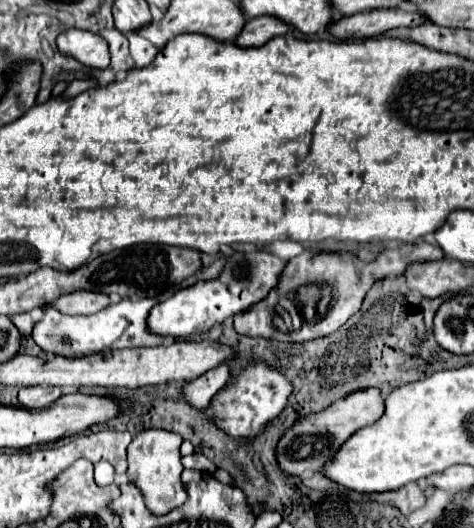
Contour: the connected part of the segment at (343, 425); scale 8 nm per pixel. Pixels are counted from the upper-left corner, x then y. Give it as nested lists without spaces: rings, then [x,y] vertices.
[[[366,388],[366,390],[358,390],[342,400],[336,400],[334,404],[326,406],[320,412],[308,414],[304,418],[298,418],[290,430],[286,430],[278,444],[276,444],[276,462],[280,466],[280,470],[286,476],[300,476],[306,470],[318,472],[338,450],[338,446],[342,446],[342,442],[346,442],[346,438],[350,438],[350,434],[354,434],[356,430],[374,424],[384,410],[384,400],[380,396],[380,392],[376,388]]]

